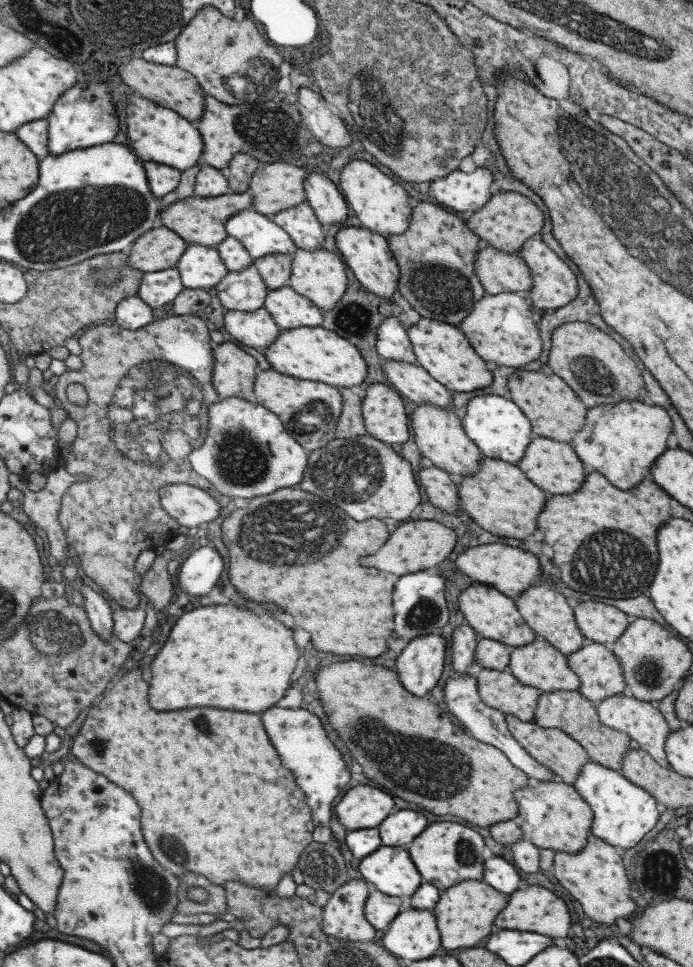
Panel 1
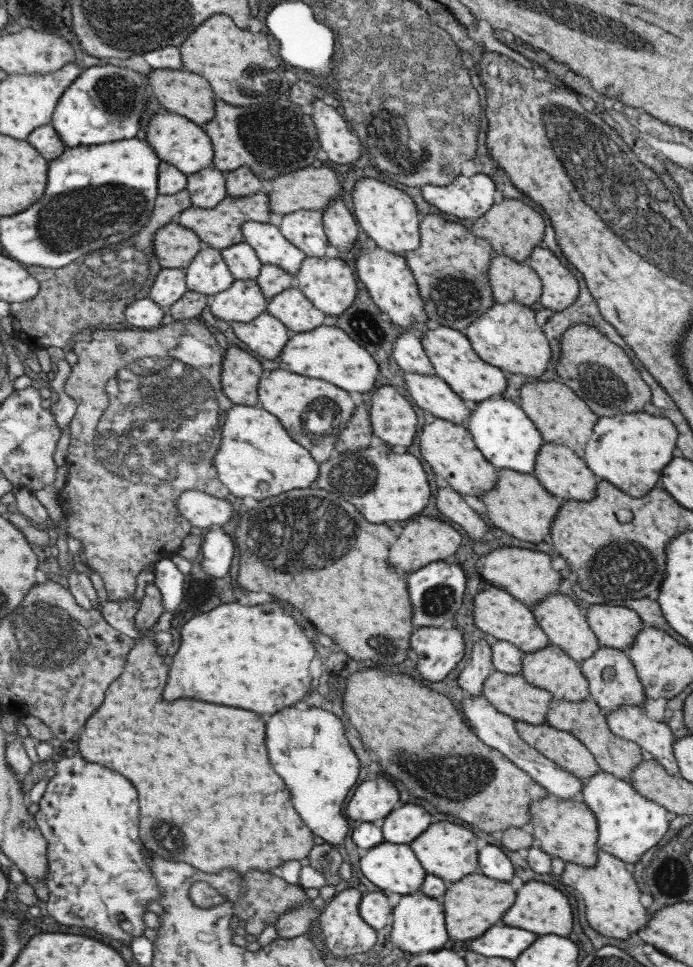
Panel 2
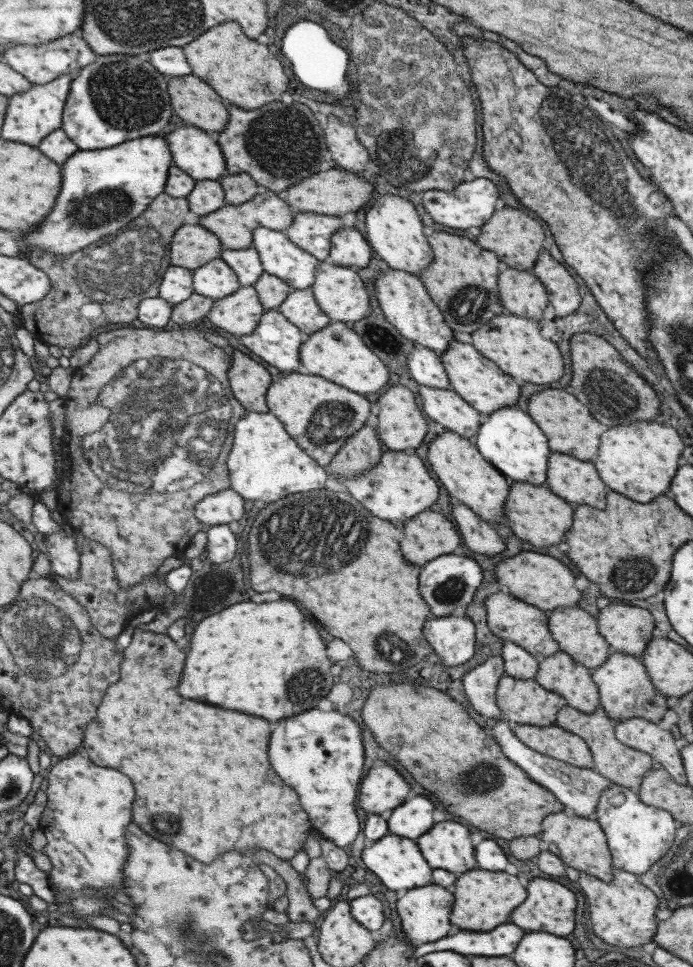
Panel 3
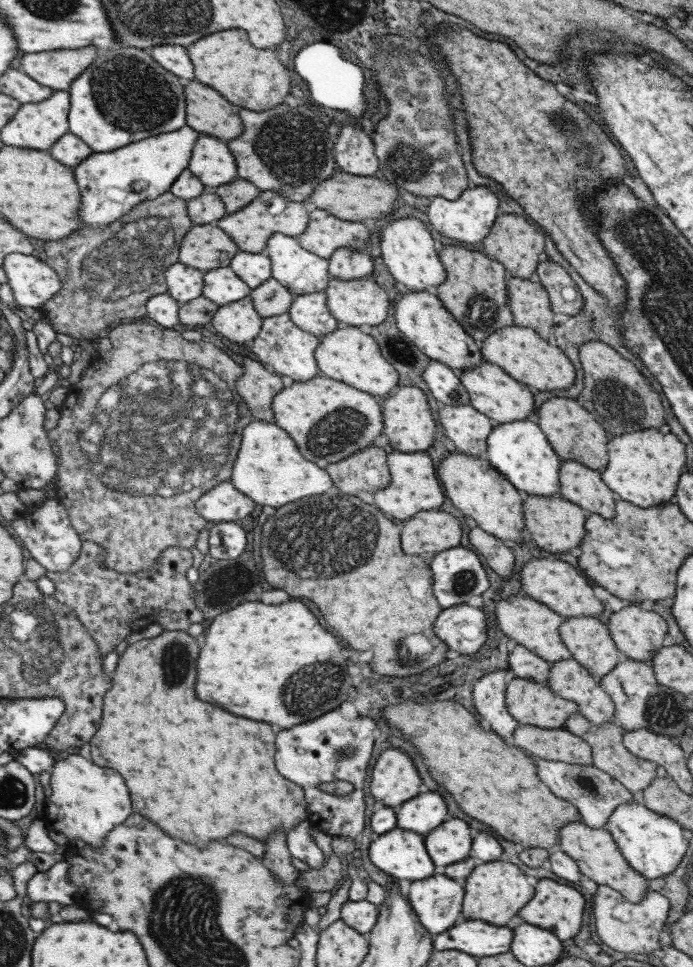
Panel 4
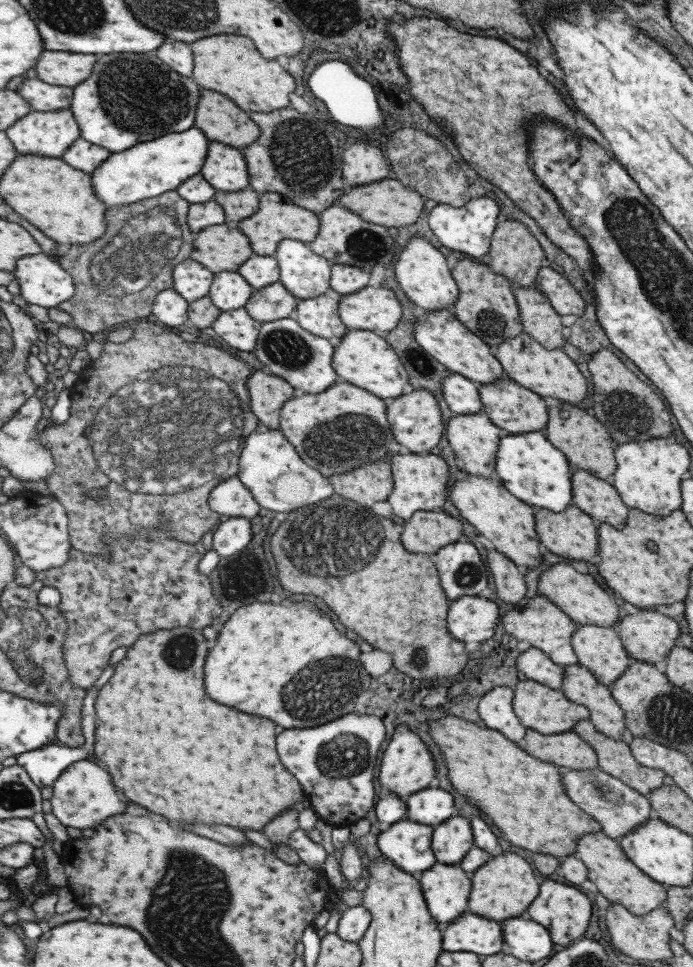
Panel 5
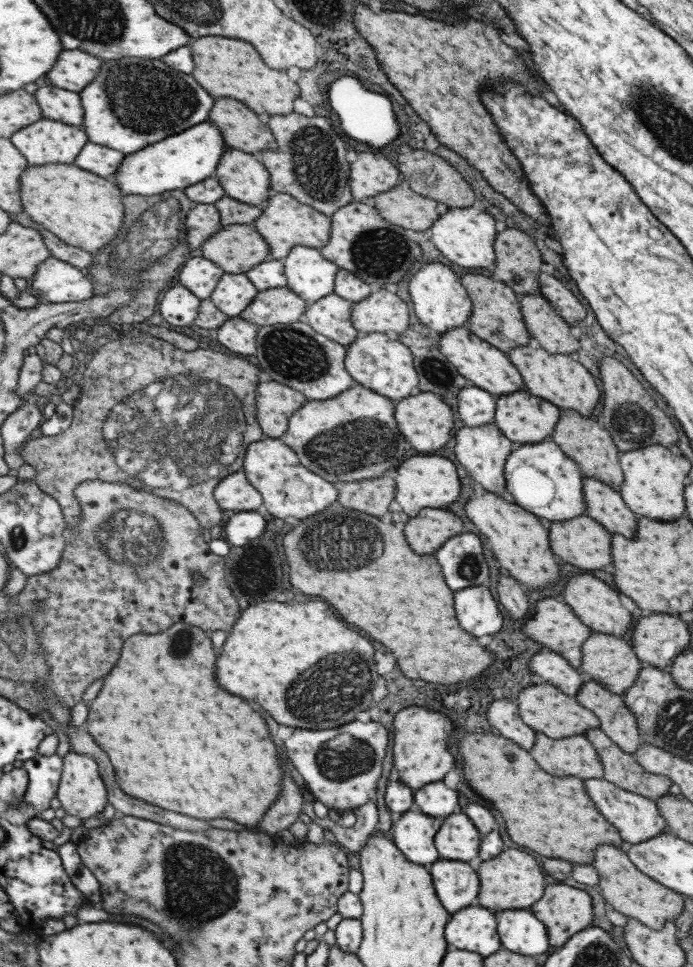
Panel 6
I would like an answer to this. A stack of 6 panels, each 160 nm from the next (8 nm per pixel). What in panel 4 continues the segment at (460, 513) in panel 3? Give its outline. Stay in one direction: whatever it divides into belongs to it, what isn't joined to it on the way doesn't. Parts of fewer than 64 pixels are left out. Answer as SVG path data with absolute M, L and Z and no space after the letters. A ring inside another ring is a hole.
M478 526L469 530L469 542L497 576L509 578L513 574L513 553L510 545L487 534Z

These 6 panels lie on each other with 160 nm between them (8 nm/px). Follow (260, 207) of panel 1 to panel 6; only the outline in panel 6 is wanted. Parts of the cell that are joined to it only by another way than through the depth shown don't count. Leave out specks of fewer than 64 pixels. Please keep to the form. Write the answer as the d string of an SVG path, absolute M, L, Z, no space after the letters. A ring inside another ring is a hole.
M399 180L393 189L367 199L367 202L384 221L415 232L427 232L441 214L437 212L437 202L412 192L403 180Z

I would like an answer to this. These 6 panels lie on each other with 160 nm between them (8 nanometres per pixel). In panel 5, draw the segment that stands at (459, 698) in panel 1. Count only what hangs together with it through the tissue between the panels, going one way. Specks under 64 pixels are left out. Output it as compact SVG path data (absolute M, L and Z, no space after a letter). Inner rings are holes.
M564 768L560 773L566 795L573 800L573 804L577 804L583 812L587 812L594 821L597 821L601 832L609 838L619 840L653 815L646 796L605 774L599 768L589 770Z

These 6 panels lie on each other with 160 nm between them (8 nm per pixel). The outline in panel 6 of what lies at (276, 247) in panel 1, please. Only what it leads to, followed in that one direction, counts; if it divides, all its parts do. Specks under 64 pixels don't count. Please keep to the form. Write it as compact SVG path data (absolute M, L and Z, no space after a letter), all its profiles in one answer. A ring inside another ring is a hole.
M293 246L282 260L286 287L307 304L333 293L338 267L321 257L319 249Z

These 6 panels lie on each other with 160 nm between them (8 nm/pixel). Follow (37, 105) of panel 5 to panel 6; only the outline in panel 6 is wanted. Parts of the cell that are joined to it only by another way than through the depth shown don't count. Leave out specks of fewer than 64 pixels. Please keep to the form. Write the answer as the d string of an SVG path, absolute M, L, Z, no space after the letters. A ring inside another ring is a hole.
M53 85L34 87L31 92L43 111L44 119L83 126L84 109L78 93Z

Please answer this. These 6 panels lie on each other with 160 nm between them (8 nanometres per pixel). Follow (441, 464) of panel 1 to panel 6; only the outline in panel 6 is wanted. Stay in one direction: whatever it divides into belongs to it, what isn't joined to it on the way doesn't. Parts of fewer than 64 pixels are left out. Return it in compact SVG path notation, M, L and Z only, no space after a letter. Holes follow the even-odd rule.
M487 490L481 496L467 500L464 511L467 518L485 536L487 544L491 544L500 571L514 578L527 592L557 584L558 559L550 549L544 521L517 506L507 495L493 494Z

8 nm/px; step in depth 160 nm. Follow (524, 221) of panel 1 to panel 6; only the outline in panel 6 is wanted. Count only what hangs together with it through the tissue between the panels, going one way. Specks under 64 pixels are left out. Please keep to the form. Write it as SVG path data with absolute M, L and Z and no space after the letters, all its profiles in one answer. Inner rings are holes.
M516 228L503 229L495 235L493 250L493 280L505 283L518 296L540 294L538 274L542 259L530 236Z

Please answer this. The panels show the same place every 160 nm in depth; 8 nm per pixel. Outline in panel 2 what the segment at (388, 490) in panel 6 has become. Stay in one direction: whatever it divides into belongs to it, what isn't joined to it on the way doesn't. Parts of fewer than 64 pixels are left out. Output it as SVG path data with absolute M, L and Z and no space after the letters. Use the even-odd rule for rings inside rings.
M361 404L354 409L347 426L339 431L334 444L334 452L367 448L371 442L371 435L372 428L370 427L368 413Z

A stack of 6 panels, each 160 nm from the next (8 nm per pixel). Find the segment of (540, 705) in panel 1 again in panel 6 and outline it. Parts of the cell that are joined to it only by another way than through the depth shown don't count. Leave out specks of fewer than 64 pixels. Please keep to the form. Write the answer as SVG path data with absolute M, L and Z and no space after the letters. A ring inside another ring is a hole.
M587 728L584 737L589 739L598 754L603 769L602 778L607 782L652 800L665 795L672 785L666 776L645 772L633 754L623 752L598 728Z

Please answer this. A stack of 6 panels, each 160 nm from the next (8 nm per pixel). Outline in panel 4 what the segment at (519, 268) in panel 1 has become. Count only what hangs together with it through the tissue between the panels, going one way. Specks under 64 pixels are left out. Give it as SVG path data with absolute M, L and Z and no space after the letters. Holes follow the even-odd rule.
M511 277L506 283L508 305L513 315L513 325L529 327L541 338L547 339L549 329L556 324L550 320L550 304L540 283Z

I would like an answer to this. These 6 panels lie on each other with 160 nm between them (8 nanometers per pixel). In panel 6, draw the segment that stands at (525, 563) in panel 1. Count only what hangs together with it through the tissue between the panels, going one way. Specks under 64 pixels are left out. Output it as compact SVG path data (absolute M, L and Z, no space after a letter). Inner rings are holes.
M577 573L569 577L563 592L557 598L569 606L571 612L579 617L579 622L587 626L592 632L610 634L614 637L620 637L625 634L631 626L631 614L623 608L623 604L619 606L619 598L615 588L609 586L603 581L597 579L589 573Z

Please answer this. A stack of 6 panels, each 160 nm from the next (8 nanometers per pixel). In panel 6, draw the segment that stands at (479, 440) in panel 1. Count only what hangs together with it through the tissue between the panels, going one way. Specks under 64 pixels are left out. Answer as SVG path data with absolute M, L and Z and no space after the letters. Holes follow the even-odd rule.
M551 440L516 444L504 462L507 496L523 510L547 522L564 521L586 511L580 468Z

